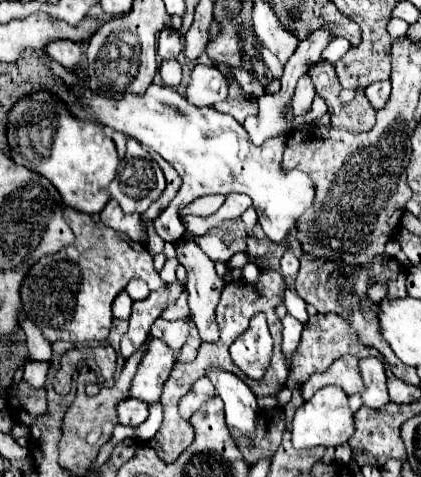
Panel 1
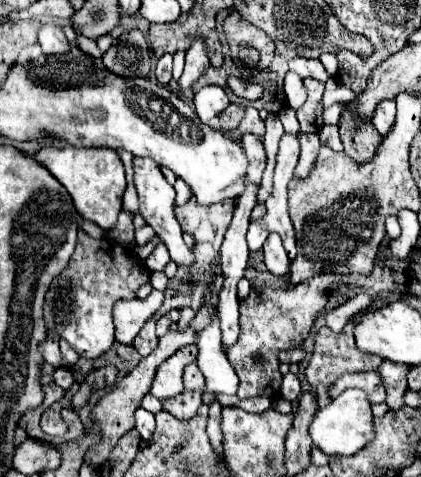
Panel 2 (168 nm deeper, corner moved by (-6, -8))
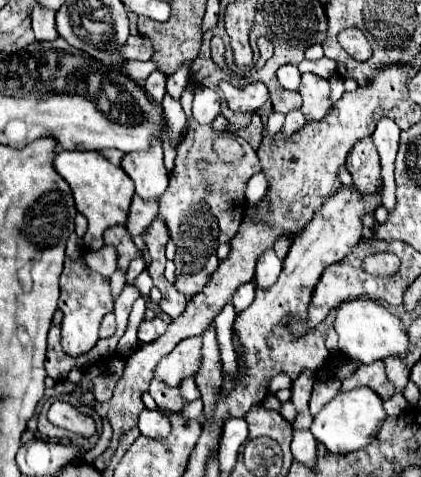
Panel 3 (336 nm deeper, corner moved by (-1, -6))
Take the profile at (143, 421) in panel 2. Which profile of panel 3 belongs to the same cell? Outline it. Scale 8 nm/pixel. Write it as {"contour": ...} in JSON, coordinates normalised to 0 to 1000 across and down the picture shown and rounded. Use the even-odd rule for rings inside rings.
{"contour":[[[337,860],[328,897],[347,918],[394,918],[409,901],[404,876],[380,860]]]}

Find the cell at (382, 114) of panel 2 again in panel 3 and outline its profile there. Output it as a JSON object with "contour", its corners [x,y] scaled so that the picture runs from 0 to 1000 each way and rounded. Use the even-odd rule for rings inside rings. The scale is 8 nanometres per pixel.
{"contour":[[[907,247],[884,281],[884,294],[898,310],[903,327],[903,348],[907,348],[907,428],[931,440],[941,428],[941,407],[936,407],[936,335],[945,319],[945,289],[950,289],[950,268],[926,256],[922,247]]]}

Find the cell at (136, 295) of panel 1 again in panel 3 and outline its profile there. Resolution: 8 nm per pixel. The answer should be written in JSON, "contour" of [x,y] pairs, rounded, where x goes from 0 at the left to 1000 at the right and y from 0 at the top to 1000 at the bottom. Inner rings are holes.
{"contour":[[[342,566],[328,583],[323,583],[323,604],[337,612],[337,621],[342,625],[352,625],[352,616],[356,616],[356,608],[361,608],[361,583],[356,583],[356,574],[352,574],[352,566]]]}

